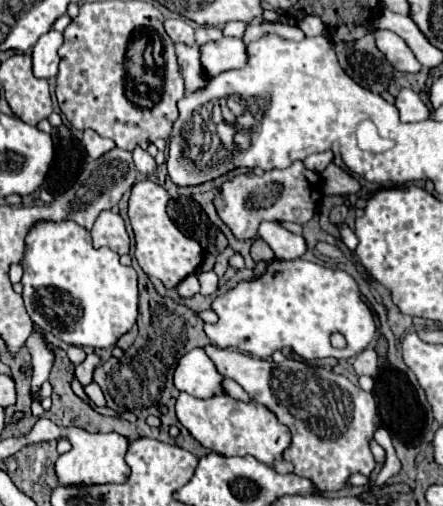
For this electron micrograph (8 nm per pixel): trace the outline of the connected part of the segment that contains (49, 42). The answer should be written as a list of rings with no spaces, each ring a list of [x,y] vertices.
[[[53,28],[37,40],[37,44],[31,52],[31,56],[33,56],[33,74],[37,78],[53,78],[57,74],[57,66],[59,66],[57,50],[59,50],[61,44],[63,44],[63,34],[53,30]]]

